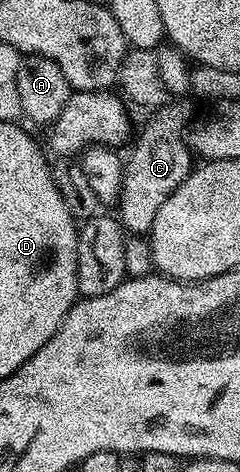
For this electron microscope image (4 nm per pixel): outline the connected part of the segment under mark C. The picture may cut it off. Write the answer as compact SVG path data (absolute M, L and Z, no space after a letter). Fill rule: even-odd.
M169 104L153 114L156 115L145 124L132 155L127 155L124 164L118 221L132 236L144 236L151 231L154 216L158 216L158 208L162 208L166 196L170 196L170 192L174 192L174 188L178 188L178 184L182 184L194 169L194 155L186 141L187 112L180 104Z

